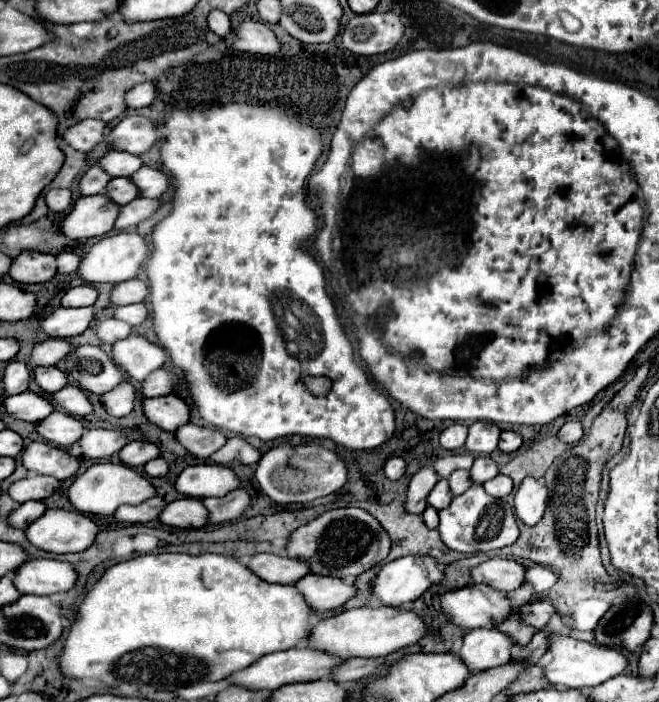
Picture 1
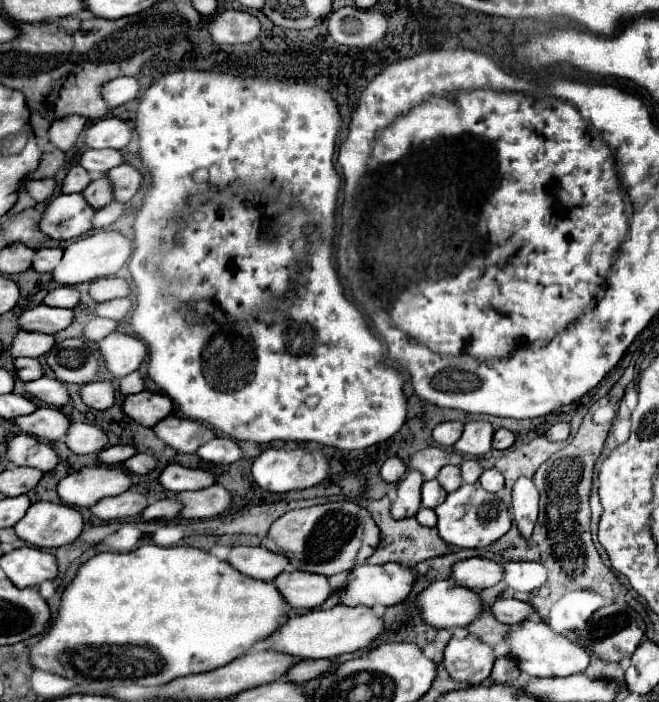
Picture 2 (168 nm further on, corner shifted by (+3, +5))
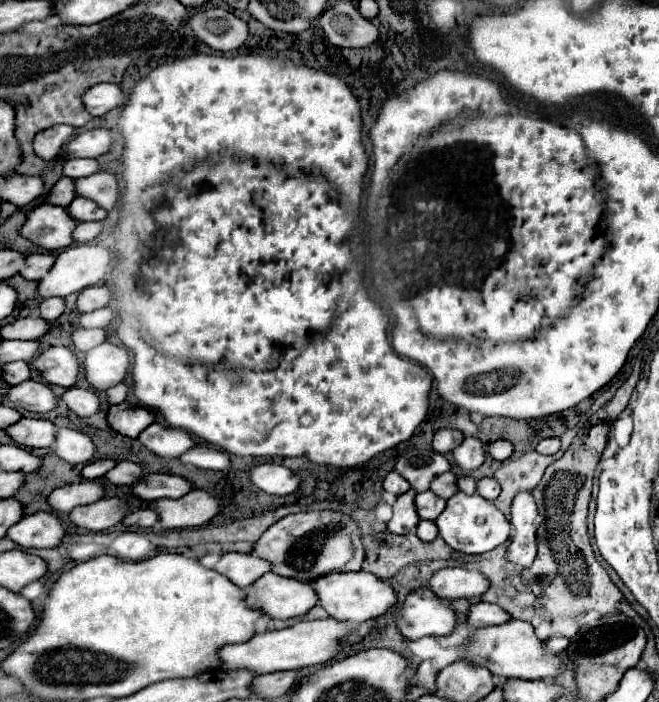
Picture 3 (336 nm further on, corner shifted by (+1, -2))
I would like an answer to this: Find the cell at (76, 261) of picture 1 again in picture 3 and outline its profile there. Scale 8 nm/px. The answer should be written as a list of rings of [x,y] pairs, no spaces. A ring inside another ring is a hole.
[[[30,254],[30,256],[26,256],[20,276],[26,280],[38,282],[38,280],[42,280],[42,276],[46,276],[46,272],[50,272],[54,260],[56,260],[54,254]]]

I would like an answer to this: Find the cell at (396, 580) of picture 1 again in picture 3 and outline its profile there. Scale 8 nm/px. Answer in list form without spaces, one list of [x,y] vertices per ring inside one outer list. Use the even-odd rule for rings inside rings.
[[[332,572],[326,576],[320,576],[318,580],[312,582],[316,594],[318,594],[318,604],[336,620],[342,622],[352,622],[352,624],[362,624],[366,620],[378,618],[384,612],[388,612],[396,604],[396,592],[392,586],[378,576],[370,572]]]

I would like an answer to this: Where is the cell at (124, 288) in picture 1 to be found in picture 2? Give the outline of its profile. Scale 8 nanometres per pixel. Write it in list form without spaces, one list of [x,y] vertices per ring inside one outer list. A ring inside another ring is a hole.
[[[104,277],[104,279],[96,279],[90,283],[90,297],[100,303],[100,301],[110,301],[110,297],[102,297],[100,295],[120,295],[120,297],[128,297],[130,295],[130,287],[124,279],[118,277]]]

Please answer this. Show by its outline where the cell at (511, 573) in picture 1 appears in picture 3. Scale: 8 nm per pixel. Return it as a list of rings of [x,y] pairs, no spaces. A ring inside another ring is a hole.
[[[444,568],[432,576],[428,588],[440,598],[458,600],[458,598],[482,596],[490,588],[490,580],[476,570]]]

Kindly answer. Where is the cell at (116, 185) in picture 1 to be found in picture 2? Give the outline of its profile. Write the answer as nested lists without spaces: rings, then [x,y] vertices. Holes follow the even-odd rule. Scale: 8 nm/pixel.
[[[100,177],[100,179],[94,179],[84,191],[82,191],[86,203],[92,207],[92,209],[102,209],[104,205],[108,205],[112,201],[112,189],[106,181],[106,177]]]

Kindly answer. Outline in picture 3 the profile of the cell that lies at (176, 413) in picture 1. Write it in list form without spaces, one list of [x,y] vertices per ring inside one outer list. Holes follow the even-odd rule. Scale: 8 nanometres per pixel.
[[[130,402],[110,406],[110,410],[108,410],[110,428],[128,438],[138,438],[142,434],[142,430],[146,430],[154,420],[156,420],[156,416],[152,410],[134,406]]]

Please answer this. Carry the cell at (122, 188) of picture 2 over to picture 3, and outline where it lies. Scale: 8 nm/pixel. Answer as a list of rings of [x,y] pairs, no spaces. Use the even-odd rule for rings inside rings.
[[[98,172],[86,178],[76,180],[78,196],[86,196],[94,200],[106,212],[114,210],[120,198],[120,184],[112,172]]]

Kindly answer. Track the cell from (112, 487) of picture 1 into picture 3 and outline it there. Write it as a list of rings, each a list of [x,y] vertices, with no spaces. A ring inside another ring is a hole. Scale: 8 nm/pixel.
[[[80,480],[74,484],[66,484],[62,488],[56,488],[48,496],[48,502],[54,510],[68,514],[76,506],[86,506],[86,504],[102,500],[102,496],[104,496],[104,486],[100,482]]]

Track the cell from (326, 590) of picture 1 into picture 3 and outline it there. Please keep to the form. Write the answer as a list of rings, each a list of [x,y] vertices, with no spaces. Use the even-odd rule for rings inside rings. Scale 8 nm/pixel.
[[[274,572],[258,578],[246,592],[252,608],[262,608],[266,616],[280,620],[304,616],[318,604],[312,584],[286,580]]]

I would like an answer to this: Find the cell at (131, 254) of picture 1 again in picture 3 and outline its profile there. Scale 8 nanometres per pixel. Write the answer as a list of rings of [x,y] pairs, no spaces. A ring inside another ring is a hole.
[[[76,244],[58,254],[52,270],[38,282],[38,290],[42,298],[52,298],[52,296],[64,298],[68,294],[74,294],[88,286],[98,284],[100,280],[104,280],[104,276],[110,270],[112,270],[112,254],[108,248],[94,246],[94,244]]]

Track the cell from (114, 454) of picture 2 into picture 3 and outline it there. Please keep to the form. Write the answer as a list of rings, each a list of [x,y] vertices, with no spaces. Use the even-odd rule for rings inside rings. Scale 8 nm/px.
[[[96,460],[96,462],[84,466],[82,476],[84,476],[86,480],[98,480],[98,478],[104,478],[106,472],[108,472],[110,468],[114,468],[116,464],[118,464],[116,460]]]

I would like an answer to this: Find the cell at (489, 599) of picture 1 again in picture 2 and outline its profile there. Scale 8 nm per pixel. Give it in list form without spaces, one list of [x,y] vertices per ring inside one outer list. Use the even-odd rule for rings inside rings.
[[[446,581],[430,583],[422,593],[416,595],[416,605],[422,621],[436,629],[466,627],[482,609],[478,591],[458,585],[446,587]]]

